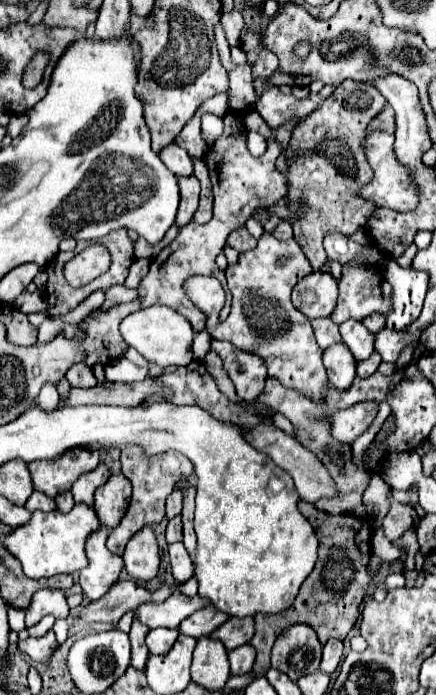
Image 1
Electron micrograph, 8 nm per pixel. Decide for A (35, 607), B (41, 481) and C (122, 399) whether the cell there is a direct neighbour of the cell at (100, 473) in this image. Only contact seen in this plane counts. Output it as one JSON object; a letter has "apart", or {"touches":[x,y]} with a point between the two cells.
{"A":"apart","B":{"touches":[84,473]},"C":"apart"}

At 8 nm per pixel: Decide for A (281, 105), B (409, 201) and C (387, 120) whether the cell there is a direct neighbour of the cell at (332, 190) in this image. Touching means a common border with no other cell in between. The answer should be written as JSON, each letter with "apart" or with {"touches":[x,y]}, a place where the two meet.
{"A":{"touches":[311,112]},"B":{"touches":[372,175]},"C":{"touches":[373,118]}}

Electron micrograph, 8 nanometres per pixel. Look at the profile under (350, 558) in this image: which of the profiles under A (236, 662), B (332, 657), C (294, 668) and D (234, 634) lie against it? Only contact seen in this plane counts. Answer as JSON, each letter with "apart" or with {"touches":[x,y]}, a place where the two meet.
{"A":{"touches":[255,655]},"B":{"touches":[334,638]},"C":{"touches":[292,625]},"D":{"touches":[254,629]}}

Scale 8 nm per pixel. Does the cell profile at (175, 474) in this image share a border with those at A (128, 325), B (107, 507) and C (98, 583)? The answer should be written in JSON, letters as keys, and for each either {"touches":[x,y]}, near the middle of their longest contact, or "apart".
{"A":"apart","B":{"touches":[129,499]},"C":{"touches":[109,549]}}

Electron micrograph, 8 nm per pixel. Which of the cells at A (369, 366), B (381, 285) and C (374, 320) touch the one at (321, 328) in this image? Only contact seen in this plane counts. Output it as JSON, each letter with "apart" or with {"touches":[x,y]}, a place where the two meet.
{"A":"apart","B":{"touches":[333,321]},"C":"apart"}

